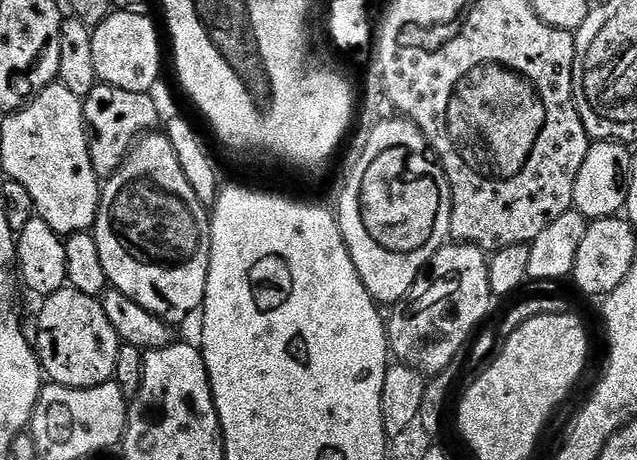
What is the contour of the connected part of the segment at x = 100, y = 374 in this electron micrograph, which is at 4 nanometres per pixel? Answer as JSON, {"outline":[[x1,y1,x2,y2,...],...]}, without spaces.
{"outline":[[65,285,61,291,56,291,54,294,47,296,43,300,44,303,40,307,40,316,36,319,36,339,34,335,34,350,40,360,40,365,43,374,47,376,51,382,61,383,67,387,93,387,94,385,102,385,109,382,114,376,115,365,118,361,119,349,121,342,119,337,114,333,114,325,110,325,110,321,106,321,106,313,102,313,102,305,99,298,87,295,86,293,78,293,73,287]]}

